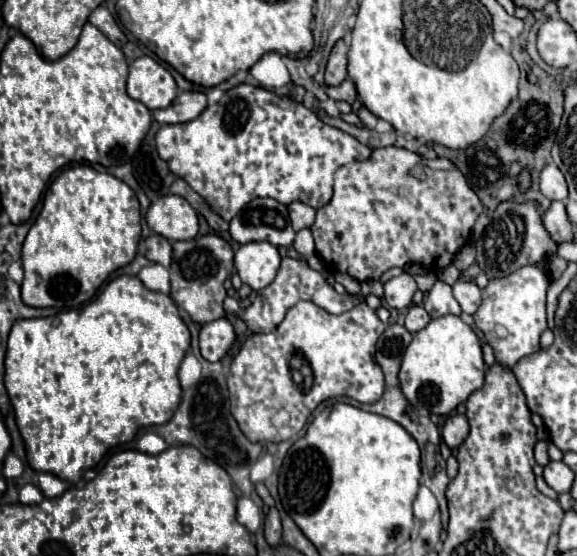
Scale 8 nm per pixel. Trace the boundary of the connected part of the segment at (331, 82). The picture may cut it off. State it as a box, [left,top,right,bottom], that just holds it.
[326,40,348,86]

